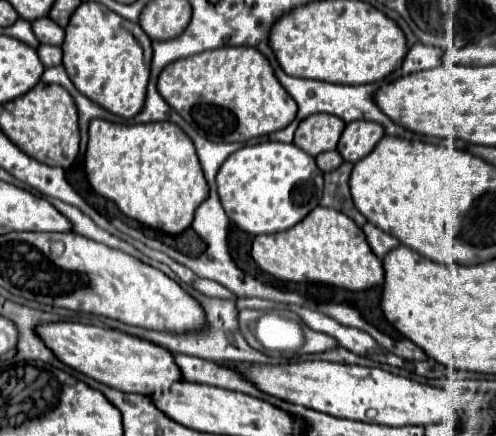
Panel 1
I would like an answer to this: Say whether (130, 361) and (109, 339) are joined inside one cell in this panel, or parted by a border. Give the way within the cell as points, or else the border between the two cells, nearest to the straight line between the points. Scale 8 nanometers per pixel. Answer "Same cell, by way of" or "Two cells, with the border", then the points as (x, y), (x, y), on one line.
Same cell, by way of (114, 357)

